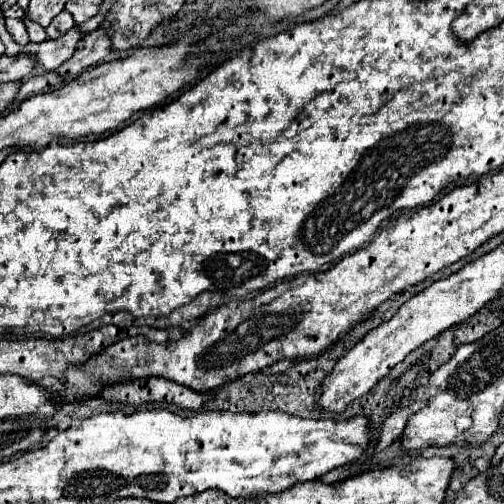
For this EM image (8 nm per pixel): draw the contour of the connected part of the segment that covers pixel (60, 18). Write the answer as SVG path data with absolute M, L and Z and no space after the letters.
M62 10L62 12L50 22L50 26L46 28L46 34L48 34L48 38L60 38L60 36L66 34L70 28L74 28L74 20L72 20L70 12Z

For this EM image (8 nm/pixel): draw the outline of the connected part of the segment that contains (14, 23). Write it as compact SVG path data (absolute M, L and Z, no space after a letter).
M8 18L8 20L6 20L6 28L8 28L10 36L12 36L20 46L28 44L28 32L26 32L26 26L24 26L22 20L12 20L12 18Z

